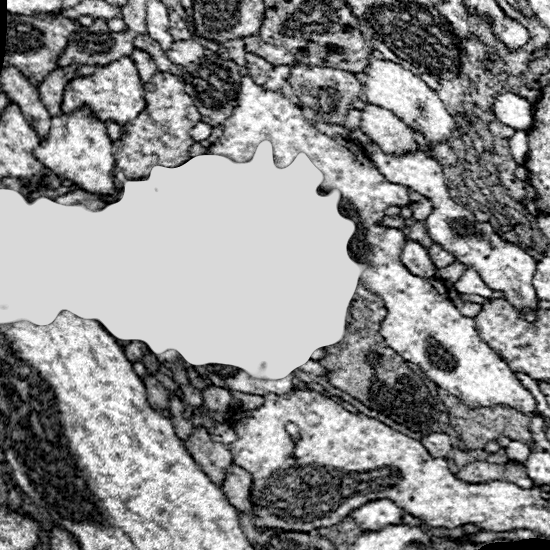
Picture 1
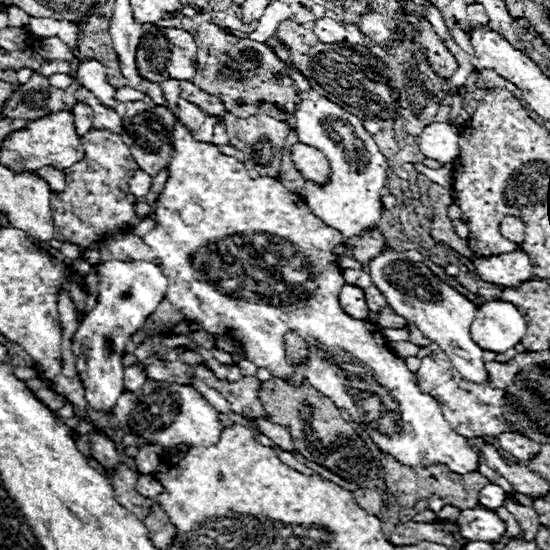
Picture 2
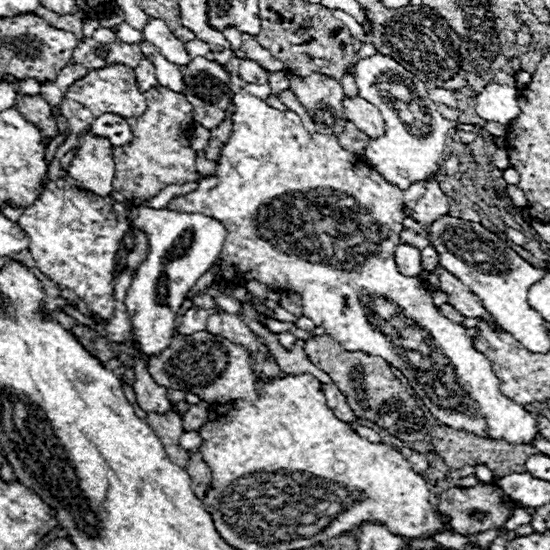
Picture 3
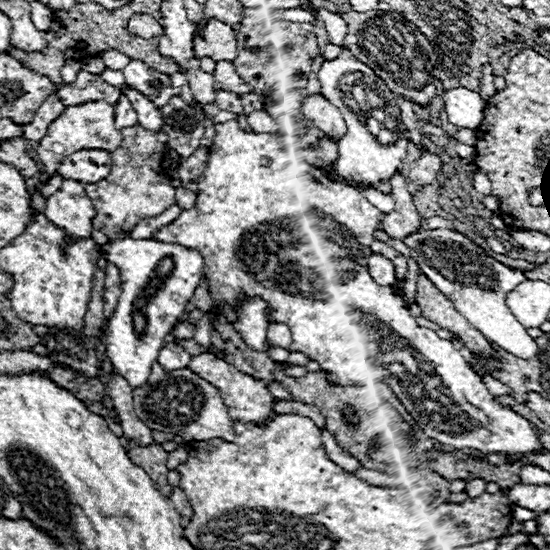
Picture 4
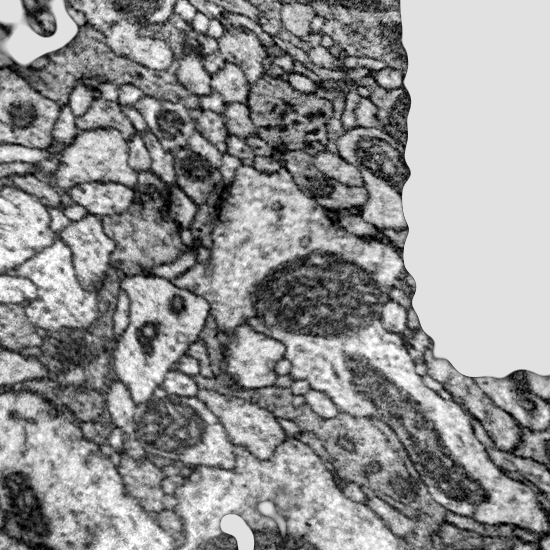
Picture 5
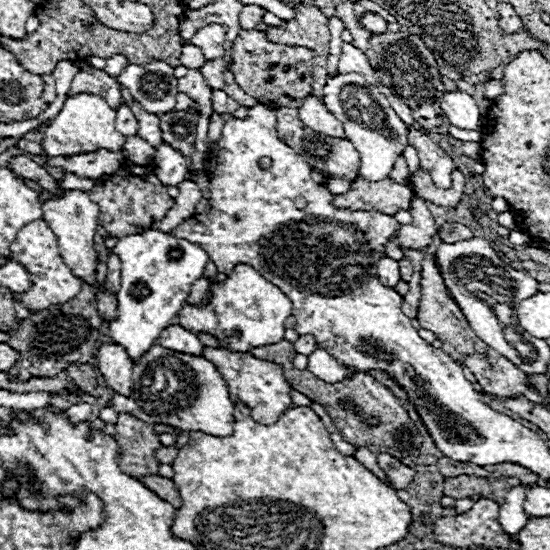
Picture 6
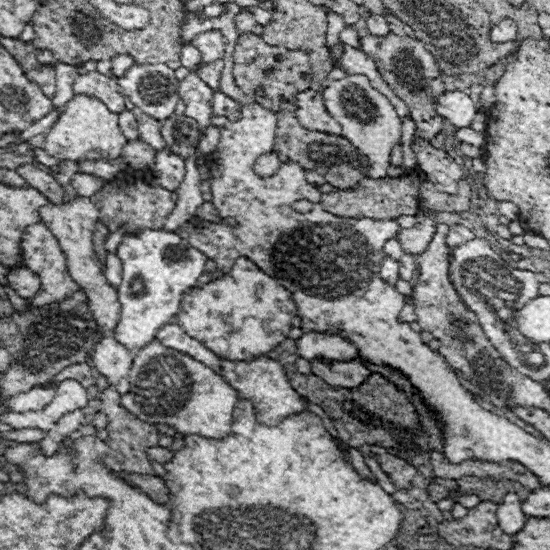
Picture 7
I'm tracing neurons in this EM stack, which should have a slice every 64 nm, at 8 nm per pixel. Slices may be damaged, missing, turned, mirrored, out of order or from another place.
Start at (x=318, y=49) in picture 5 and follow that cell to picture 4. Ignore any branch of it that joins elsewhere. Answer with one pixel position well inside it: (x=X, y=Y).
(x=408, y=72)

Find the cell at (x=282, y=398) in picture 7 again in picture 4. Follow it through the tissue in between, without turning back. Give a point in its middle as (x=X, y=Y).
(x=248, y=401)

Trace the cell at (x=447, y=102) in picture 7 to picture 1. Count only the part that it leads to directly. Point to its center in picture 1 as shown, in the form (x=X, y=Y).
(x=510, y=109)

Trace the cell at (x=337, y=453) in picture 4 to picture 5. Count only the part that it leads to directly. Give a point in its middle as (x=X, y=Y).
(x=352, y=492)

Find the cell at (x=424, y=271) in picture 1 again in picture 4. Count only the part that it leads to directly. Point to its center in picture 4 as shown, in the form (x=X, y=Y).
(x=383, y=271)

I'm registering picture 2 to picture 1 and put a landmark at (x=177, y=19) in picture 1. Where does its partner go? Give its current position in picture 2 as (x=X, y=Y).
(x=114, y=64)

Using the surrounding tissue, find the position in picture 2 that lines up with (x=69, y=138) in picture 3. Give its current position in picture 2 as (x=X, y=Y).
(x=10, y=191)

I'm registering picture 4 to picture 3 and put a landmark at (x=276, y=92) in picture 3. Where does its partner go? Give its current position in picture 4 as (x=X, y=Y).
(x=251, y=116)

